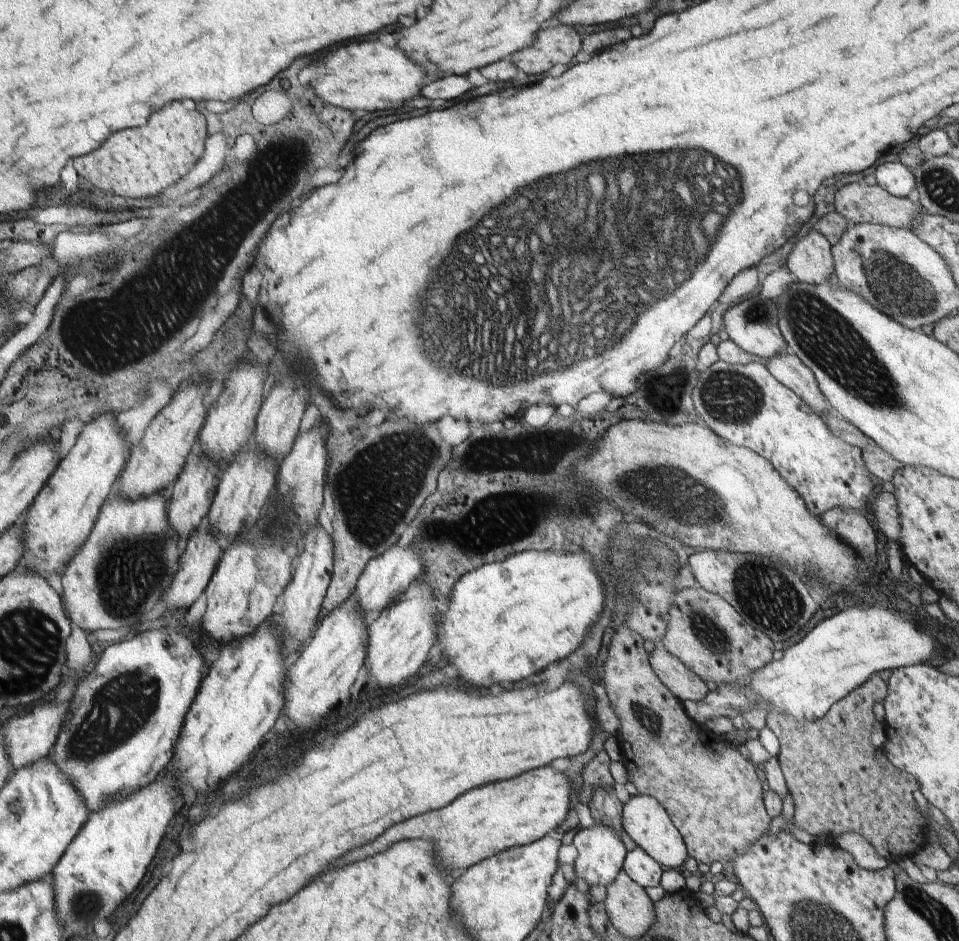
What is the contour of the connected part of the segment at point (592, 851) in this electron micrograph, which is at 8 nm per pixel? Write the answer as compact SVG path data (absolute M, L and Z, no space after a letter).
M596 823L587 829L581 829L573 838L578 850L575 860L575 874L584 878L590 888L597 884L610 884L623 869L628 851L612 827Z

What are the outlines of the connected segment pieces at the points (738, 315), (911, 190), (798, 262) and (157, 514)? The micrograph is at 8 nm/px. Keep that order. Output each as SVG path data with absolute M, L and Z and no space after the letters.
M758 295L729 307L722 314L722 324L725 326L729 339L744 352L767 360L780 351L787 350L787 344L779 329L779 310L775 300L761 299Z
M888 162L875 169L876 182L886 192L895 197L910 197L915 195L916 179L905 164Z
M811 229L806 236L794 244L788 254L786 264L790 272L797 276L798 281L805 283L817 285L828 280L830 274L835 270L831 246L830 241L820 231Z
M164 491L135 501L118 495L114 500L104 504L99 520L92 531L92 538L79 548L74 559L64 569L64 574L57 578L63 592L63 603L66 605L72 624L85 631L98 630L98 628L126 628L126 626L134 626L138 622L136 618L139 619L142 614L152 612L156 602L161 602L158 594L168 592L178 572L180 556L187 548L186 539L180 539L172 532L168 520L168 504L163 495Z

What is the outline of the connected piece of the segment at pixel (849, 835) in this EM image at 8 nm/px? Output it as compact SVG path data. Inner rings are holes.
M848 831L834 837L833 842L841 849L846 849L854 860L866 870L875 871L886 868L891 862L888 858L880 856L880 853L872 848L871 841L862 833Z

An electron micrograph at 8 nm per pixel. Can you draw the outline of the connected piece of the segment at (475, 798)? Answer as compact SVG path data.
M549 765L503 781L473 788L460 795L447 807L431 810L396 823L370 843L356 847L342 858L336 859L324 872L377 855L386 851L394 843L422 839L433 842L439 864L450 872L450 879L453 879L467 868L496 853L530 844L548 833L554 833L556 827L573 813L570 805L572 799L570 789L570 782L564 772L556 771Z

